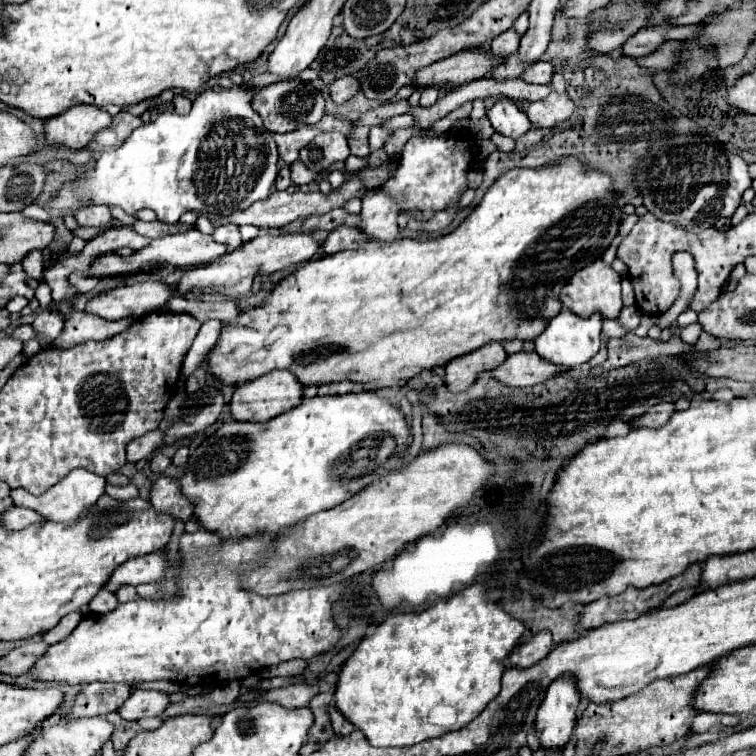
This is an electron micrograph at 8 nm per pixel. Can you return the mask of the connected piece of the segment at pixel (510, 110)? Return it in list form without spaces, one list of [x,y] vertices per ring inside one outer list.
[[[505,98],[497,100],[491,108],[487,108],[487,118],[491,120],[495,132],[509,138],[519,138],[533,126],[527,114],[513,100]]]

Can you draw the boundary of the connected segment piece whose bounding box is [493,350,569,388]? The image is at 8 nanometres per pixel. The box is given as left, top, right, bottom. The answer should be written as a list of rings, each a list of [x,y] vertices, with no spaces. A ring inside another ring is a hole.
[[[521,350],[517,354],[511,354],[499,368],[493,370],[499,382],[503,382],[505,386],[513,386],[513,388],[535,386],[565,372],[569,370],[561,370],[559,366],[545,362],[545,358],[537,358],[537,352],[533,350],[531,352]]]

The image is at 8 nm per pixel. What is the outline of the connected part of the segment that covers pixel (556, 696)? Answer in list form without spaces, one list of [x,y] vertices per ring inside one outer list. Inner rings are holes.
[[[571,676],[557,678],[549,686],[545,702],[541,704],[535,720],[535,730],[541,748],[561,750],[571,740],[579,702],[581,698]]]

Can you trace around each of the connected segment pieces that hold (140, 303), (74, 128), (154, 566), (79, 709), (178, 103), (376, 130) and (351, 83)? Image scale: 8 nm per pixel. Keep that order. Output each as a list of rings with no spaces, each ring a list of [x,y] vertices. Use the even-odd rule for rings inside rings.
[[[137,282],[95,294],[83,310],[105,320],[123,320],[127,316],[141,318],[145,312],[161,310],[169,294],[169,288],[161,282]]]
[[[73,106],[61,116],[45,120],[45,140],[49,148],[67,146],[81,150],[99,130],[109,126],[109,122],[111,116],[97,106]]]
[[[151,552],[141,558],[131,558],[129,562],[113,570],[109,582],[105,582],[103,588],[109,592],[117,592],[123,586],[139,586],[145,582],[157,582],[165,574],[165,566],[167,566],[165,554],[159,554],[159,552]]]
[[[87,684],[83,692],[77,696],[73,712],[65,716],[65,720],[105,716],[109,712],[115,712],[131,696],[131,690],[133,688],[127,684]]]
[[[177,92],[173,98],[173,108],[177,114],[187,114],[191,110],[191,100],[187,96],[183,96],[181,92]]]
[[[373,126],[373,128],[371,128],[371,132],[369,132],[369,148],[371,148],[371,152],[373,152],[373,150],[379,150],[379,148],[383,146],[383,142],[385,142],[387,136],[389,136],[389,132],[391,132],[391,130],[381,128],[381,126]]]
[[[343,76],[329,86],[329,94],[335,104],[343,104],[351,96],[355,96],[357,92],[361,92],[361,86],[359,86],[359,80],[353,76]]]

